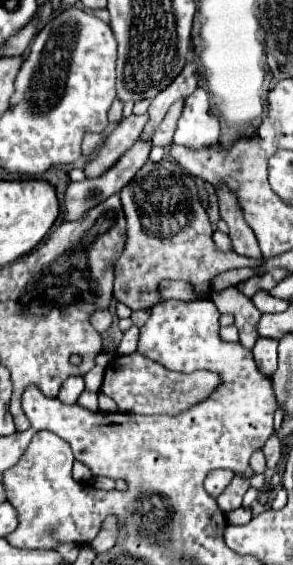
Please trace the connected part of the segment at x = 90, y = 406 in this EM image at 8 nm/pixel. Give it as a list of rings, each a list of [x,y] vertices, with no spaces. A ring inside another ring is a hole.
[[[85,390],[85,392],[79,396],[77,404],[83,406],[83,408],[87,408],[87,410],[91,410],[91,412],[97,412],[97,410],[99,410],[99,406],[97,406],[97,392],[87,392],[87,390]]]

